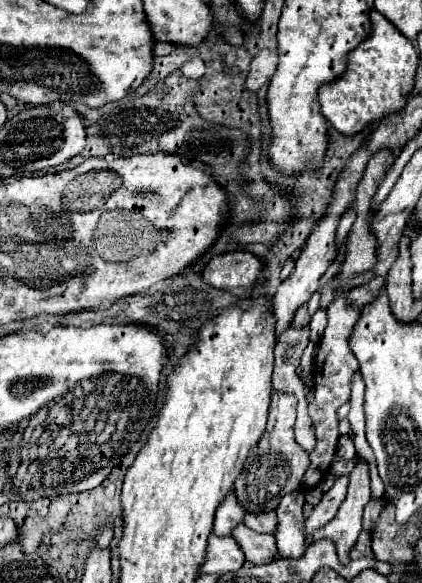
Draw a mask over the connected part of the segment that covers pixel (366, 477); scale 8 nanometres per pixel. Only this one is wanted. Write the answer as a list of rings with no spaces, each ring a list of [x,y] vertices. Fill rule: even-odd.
[[[360,457],[350,471],[350,485],[348,495],[334,517],[332,523],[316,529],[312,533],[314,541],[330,539],[336,545],[336,553],[342,565],[350,563],[350,549],[354,547],[360,531],[362,531],[362,513],[370,497],[370,465],[364,457]]]

